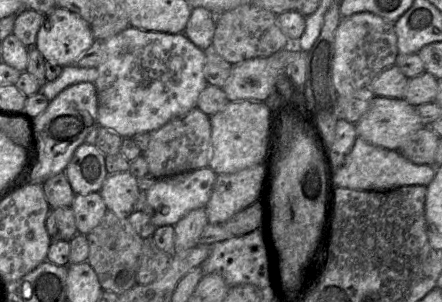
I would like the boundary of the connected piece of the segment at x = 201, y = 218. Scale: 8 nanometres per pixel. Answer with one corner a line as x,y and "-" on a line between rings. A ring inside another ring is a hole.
198,208
189,212
174,225
176,251
183,251
198,245
200,235
208,222
206,209

